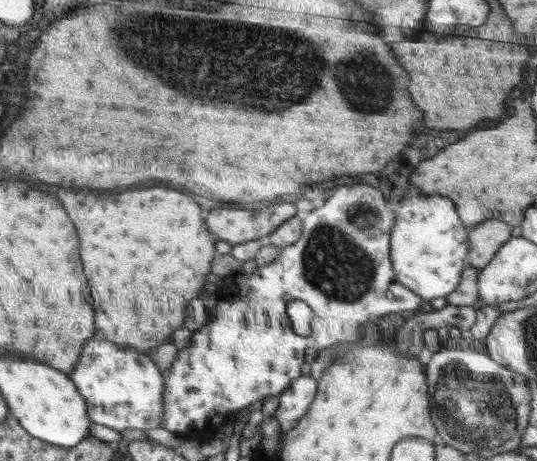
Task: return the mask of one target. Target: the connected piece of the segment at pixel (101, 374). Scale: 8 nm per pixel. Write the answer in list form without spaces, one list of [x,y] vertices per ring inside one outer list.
[[[88,341],[80,361],[68,373],[87,405],[90,421],[116,431],[161,427],[165,377],[148,353],[134,348],[122,349],[108,341]]]

